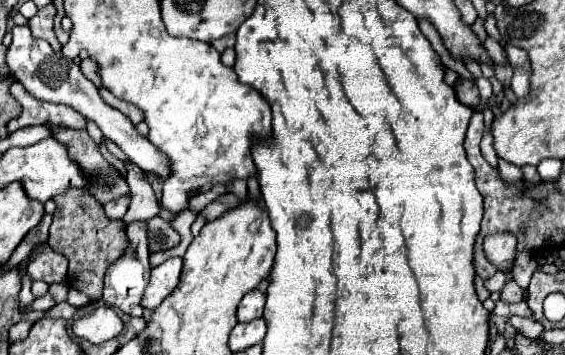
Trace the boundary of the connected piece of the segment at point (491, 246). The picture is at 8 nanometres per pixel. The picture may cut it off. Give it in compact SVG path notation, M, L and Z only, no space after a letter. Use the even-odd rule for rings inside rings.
M495 233L495 235L487 235L483 241L483 249L485 249L485 257L489 259L489 263L493 263L493 267L497 271L511 271L513 263L515 263L515 253L517 253L517 241L509 241L505 243L505 237L515 237L509 233Z

